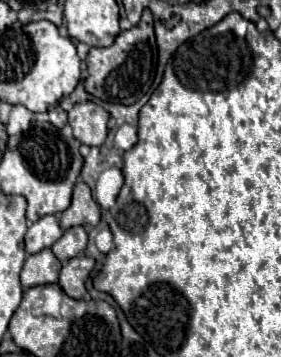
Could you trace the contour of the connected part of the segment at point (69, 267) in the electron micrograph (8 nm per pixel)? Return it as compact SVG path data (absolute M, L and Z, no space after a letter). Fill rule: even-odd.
M76 256L70 262L66 262L60 270L60 288L70 296L70 298L84 298L86 294L86 278L90 270L94 268L94 258L90 256Z

